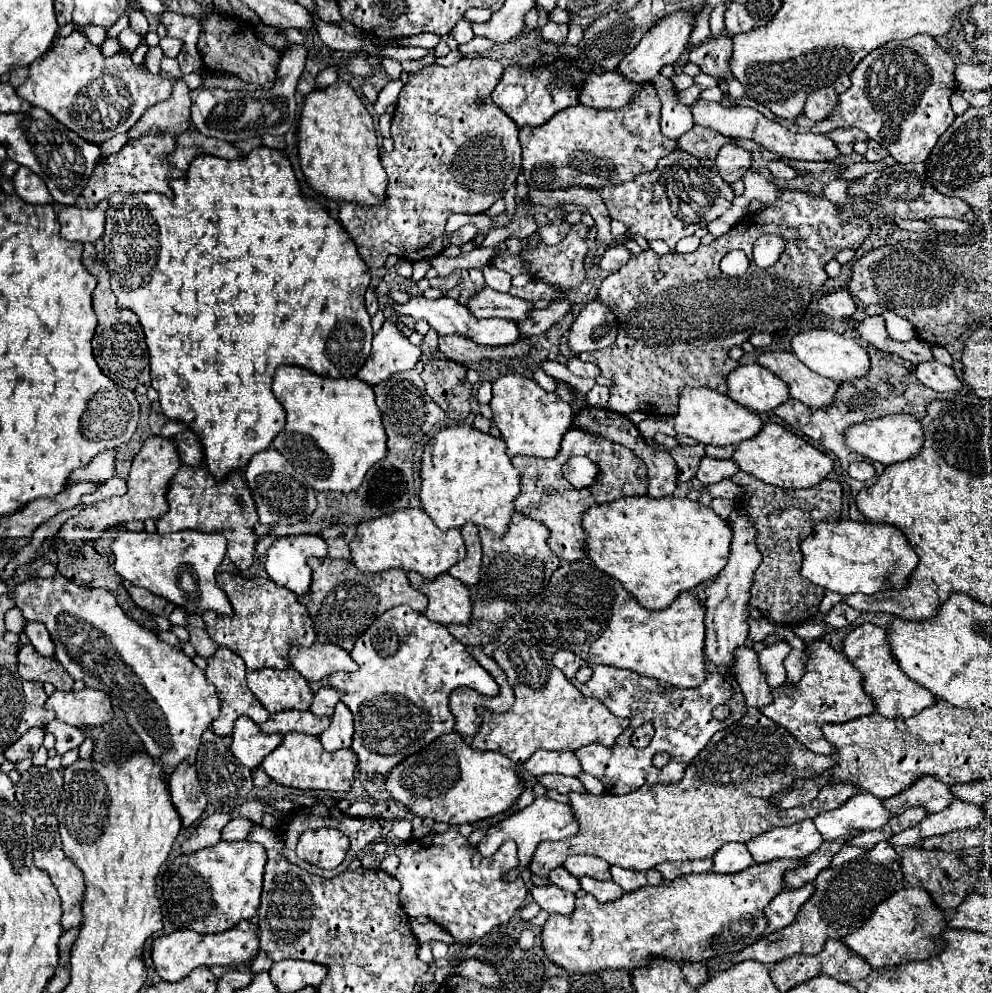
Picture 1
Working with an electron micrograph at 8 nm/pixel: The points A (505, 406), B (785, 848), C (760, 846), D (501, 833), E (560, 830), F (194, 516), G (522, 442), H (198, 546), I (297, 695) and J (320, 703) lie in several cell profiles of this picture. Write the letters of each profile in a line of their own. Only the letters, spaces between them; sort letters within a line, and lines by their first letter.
A G
B C
D E
F
H
I
J

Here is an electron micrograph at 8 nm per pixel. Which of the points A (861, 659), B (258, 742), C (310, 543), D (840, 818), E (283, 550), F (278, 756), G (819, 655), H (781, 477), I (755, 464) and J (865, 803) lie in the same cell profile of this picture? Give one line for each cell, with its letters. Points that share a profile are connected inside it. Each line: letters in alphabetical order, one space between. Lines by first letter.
A
B
C E
D J
F
G
H I

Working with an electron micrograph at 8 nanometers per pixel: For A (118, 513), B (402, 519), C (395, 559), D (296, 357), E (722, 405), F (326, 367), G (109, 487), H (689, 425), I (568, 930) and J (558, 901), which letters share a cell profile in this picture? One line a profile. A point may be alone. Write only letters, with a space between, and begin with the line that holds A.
A
B C
D F
E H
G
I
J

